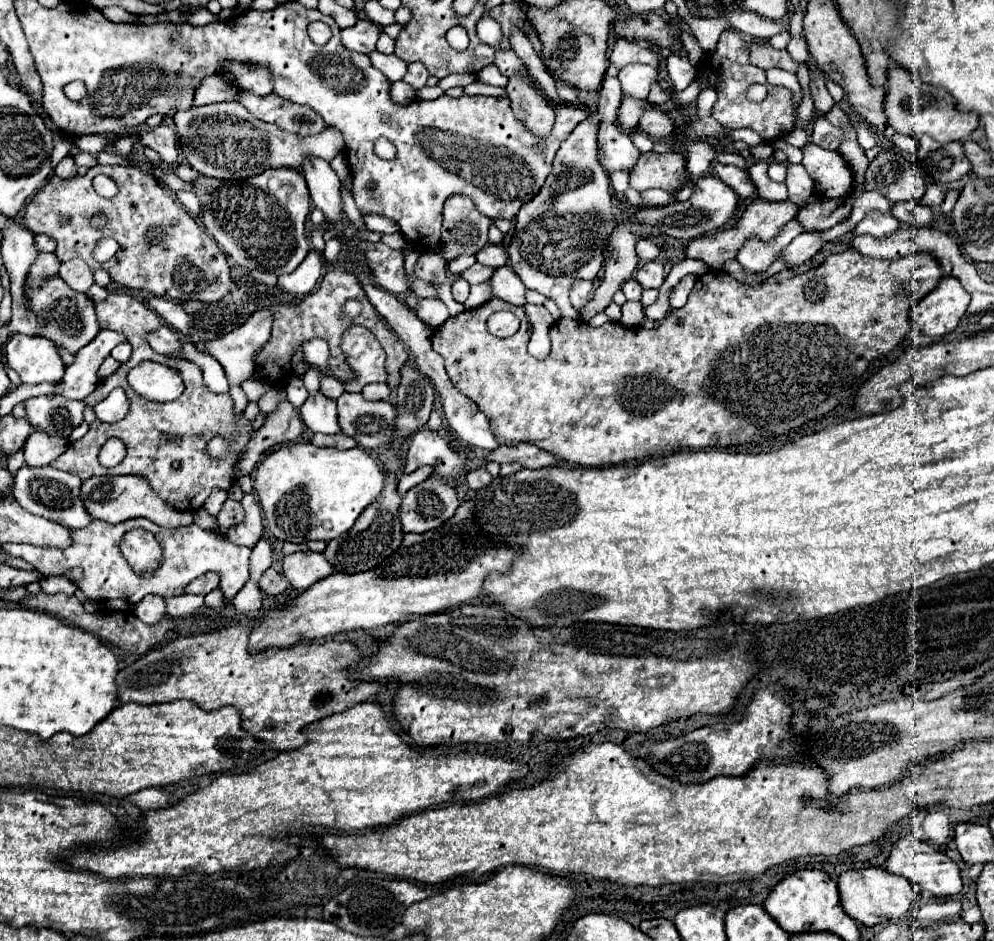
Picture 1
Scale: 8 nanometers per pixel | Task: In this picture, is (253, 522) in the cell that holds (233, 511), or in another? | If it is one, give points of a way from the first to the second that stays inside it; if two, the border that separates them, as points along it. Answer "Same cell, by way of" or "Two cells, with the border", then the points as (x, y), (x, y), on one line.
Two cells, with the border (225, 532), (228, 531), (231, 527), (236, 526), (243, 521), (244, 508), (241, 504), (241, 501)

